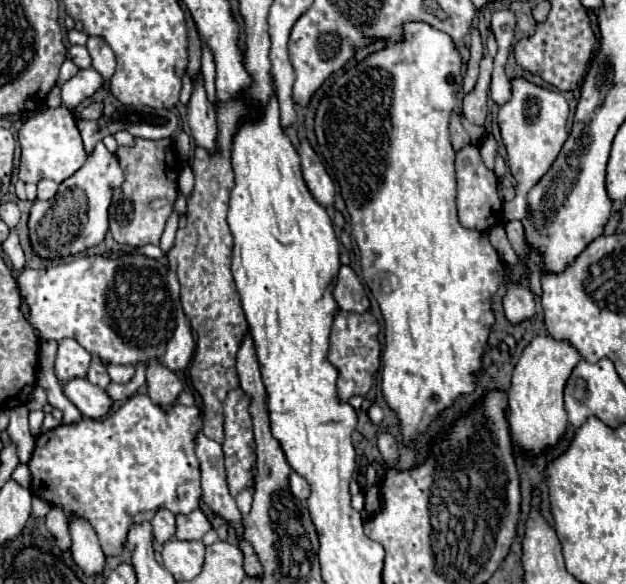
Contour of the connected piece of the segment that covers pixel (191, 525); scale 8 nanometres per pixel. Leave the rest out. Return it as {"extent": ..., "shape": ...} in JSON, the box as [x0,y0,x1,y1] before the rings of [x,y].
{"extent":[175,509,211,539],"shape":[[[195,509],[191,515],[177,515],[175,539],[201,539],[209,529],[211,523],[207,521],[205,513],[201,509]]]}

